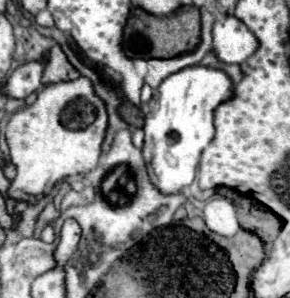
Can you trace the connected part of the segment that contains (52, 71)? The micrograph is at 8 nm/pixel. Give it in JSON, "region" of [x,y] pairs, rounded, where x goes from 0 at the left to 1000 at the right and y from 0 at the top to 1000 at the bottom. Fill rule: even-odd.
{"region":[[[193,144],[172,178],[166,178],[166,205],[152,225],[152,252],[145,252],[145,279],[159,285],[172,279],[200,279],[200,272],[241,272],[241,265],[269,265],[276,245],[255,232],[255,218],[228,198],[221,171],[207,164],[207,151]]]}

